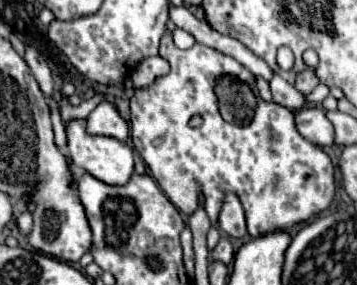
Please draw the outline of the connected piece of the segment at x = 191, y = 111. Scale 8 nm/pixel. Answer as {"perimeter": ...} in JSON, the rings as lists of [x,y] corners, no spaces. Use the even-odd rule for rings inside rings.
{"perimeter":[[[166,30],[161,38],[161,50],[159,54],[169,60],[171,70],[167,76],[157,78],[147,88],[137,88],[131,98],[131,138],[139,154],[143,156],[145,164],[151,170],[151,176],[159,182],[165,196],[185,214],[193,214],[197,208],[197,190],[201,188],[205,194],[205,212],[213,224],[217,224],[223,198],[227,192],[233,192],[239,196],[247,222],[249,222],[249,234],[253,238],[263,236],[277,228],[289,228],[293,224],[305,222],[311,216],[317,216],[319,212],[327,210],[333,196],[335,196],[335,170],[331,158],[315,144],[307,142],[295,128],[293,114],[289,114],[287,108],[277,104],[267,104],[258,94],[255,76],[241,66],[235,58],[225,56],[213,48],[207,48],[196,42],[189,50],[179,50],[172,41],[172,32]],[[221,74],[235,74],[239,80],[251,86],[255,92],[257,108],[255,118],[247,126],[229,124],[221,118],[217,108],[217,96],[213,92],[215,80]],[[199,114],[203,118],[203,124],[193,128],[189,126],[189,120]]]}

